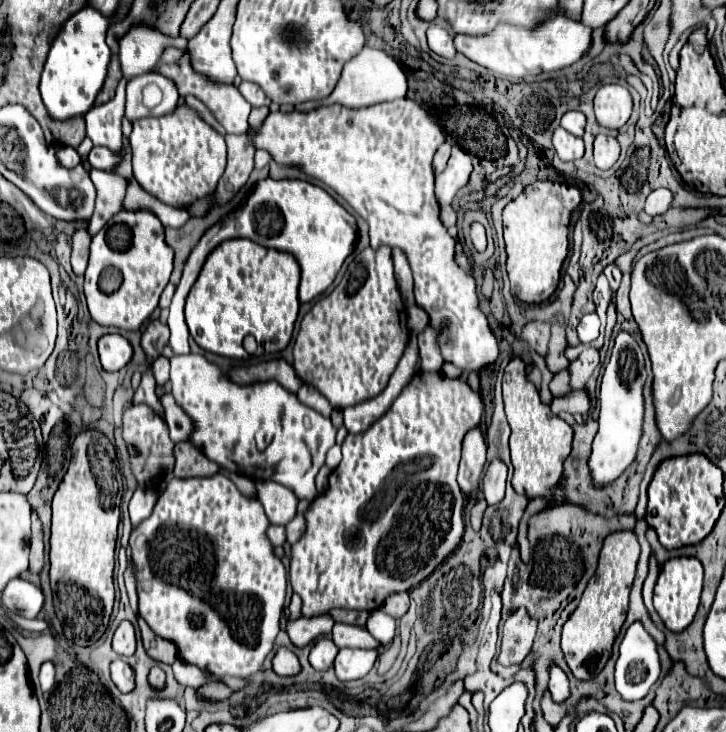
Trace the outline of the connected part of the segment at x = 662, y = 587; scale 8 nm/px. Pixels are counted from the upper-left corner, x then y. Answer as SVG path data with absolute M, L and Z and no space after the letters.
M672 558L662 564L654 588L654 608L672 632L682 632L694 618L702 592L702 564L698 558Z

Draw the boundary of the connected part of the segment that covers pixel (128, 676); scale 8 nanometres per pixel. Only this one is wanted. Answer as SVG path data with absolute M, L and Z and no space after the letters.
M114 660L112 666L112 680L120 688L120 692L132 692L134 690L134 670L124 660Z

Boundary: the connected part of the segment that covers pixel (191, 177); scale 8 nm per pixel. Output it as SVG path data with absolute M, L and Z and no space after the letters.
M178 106L168 116L134 120L132 124L132 172L146 192L174 208L186 208L194 200L214 192L226 166L224 136L208 126L196 110Z

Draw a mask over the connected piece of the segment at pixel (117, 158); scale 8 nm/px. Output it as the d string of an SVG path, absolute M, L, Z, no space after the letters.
M124 138L124 146L122 146L120 152L112 152L112 150L106 148L106 146L94 146L94 148L90 150L90 154L88 154L88 162L90 162L90 166L96 168L96 170L102 170L102 172L112 174L112 172L120 166L122 156L126 154L126 148L128 148L128 138Z

